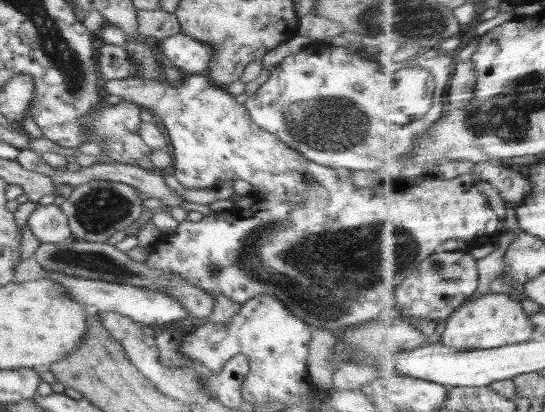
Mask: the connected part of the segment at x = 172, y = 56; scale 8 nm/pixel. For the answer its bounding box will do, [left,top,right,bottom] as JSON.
[162,32,213,76]

